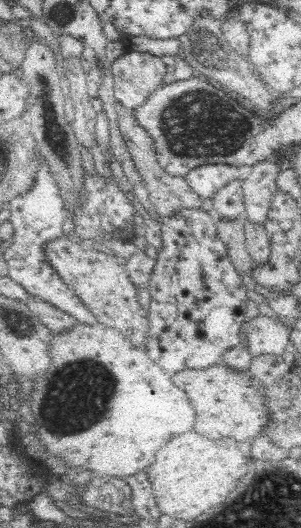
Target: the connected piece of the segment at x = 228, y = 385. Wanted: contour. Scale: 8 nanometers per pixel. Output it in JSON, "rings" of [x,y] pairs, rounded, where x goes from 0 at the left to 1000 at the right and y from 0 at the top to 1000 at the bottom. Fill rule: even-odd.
{"rings":[[[724,686],[674,699],[621,699],[578,712],[585,731],[605,735],[658,780],[651,814],[698,830],[784,830],[850,833],[890,814],[897,769],[884,765],[877,731],[850,727],[844,716],[811,705],[764,697],[748,686]]]}

